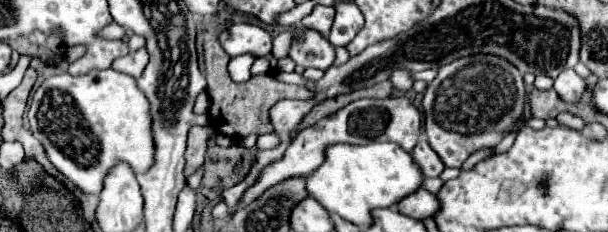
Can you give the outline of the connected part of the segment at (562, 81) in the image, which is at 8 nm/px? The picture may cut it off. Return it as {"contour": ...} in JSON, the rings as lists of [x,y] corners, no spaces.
{"contour":[[[570,68],[560,72],[560,76],[554,80],[554,90],[560,94],[564,102],[578,102],[584,88],[586,88],[584,80]]]}

